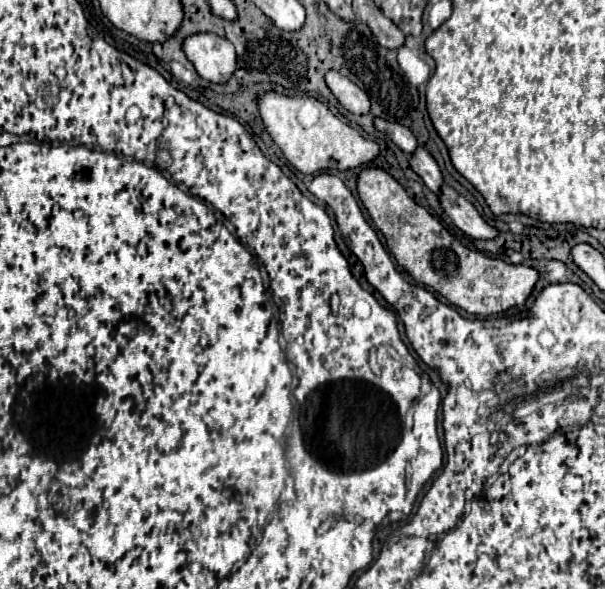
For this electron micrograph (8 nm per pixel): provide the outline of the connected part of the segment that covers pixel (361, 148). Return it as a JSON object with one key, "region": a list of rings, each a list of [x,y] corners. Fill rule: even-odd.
{"region":[[[267,91],[257,97],[259,113],[265,125],[265,131],[271,135],[275,145],[283,151],[287,161],[301,173],[317,173],[323,169],[355,169],[379,155],[379,145],[371,139],[365,139],[337,119],[327,105],[315,97],[287,97],[277,91]]]}

